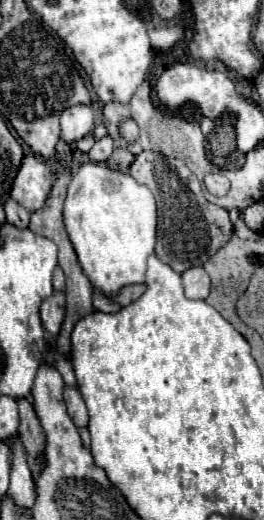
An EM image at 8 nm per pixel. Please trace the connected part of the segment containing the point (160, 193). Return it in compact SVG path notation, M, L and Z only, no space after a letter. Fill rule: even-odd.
M143 151L135 157L129 175L141 185L147 185L157 199L159 221L155 253L177 273L203 265L233 235L227 211L205 199L199 179L193 179L191 169L181 159L163 157L155 151Z

